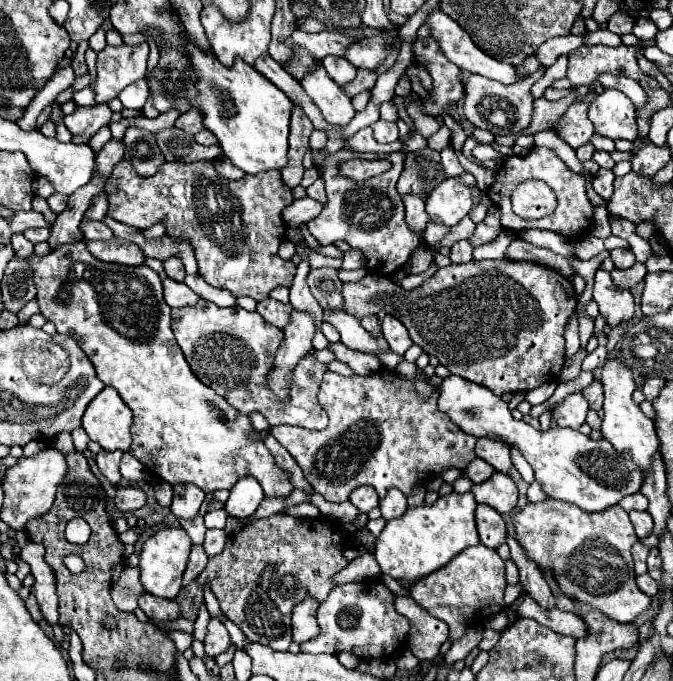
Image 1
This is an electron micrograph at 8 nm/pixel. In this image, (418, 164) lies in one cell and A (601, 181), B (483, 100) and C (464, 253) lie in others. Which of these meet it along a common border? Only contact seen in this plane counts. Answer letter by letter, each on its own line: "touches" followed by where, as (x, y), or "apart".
A: apart
B: apart
C: apart

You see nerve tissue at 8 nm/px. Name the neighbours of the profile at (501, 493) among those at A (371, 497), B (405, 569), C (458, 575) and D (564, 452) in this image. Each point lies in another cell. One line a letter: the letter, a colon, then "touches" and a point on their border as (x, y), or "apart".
A: apart
B: touches (474, 496)
C: apart
D: apart

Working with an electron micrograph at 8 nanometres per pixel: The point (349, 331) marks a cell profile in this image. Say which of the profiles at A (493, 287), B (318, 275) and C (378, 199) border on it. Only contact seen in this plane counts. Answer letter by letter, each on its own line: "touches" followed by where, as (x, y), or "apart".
A: touches (351, 315)
B: touches (331, 309)
C: apart

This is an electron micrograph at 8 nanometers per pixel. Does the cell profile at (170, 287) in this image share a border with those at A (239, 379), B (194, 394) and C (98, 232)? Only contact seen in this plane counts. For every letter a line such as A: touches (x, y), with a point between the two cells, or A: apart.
A: touches (185, 305)
B: touches (163, 296)
C: apart

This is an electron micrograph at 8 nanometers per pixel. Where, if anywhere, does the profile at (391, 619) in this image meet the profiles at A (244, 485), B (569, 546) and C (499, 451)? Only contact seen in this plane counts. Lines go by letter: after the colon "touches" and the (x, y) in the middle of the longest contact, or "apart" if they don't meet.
A: apart
B: apart
C: apart

